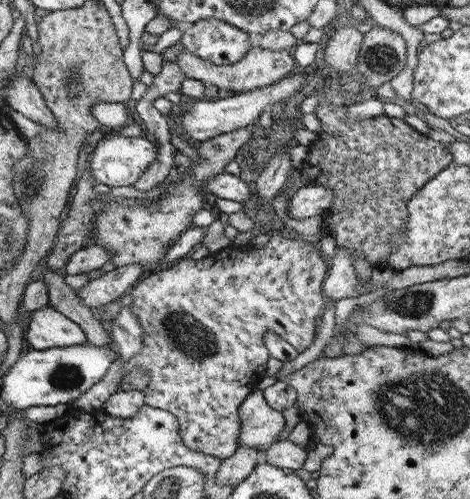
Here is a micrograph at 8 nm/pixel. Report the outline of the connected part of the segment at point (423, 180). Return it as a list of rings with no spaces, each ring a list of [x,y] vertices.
[[[319,99],[319,105],[313,113],[315,120],[321,122],[321,132],[308,147],[307,158],[300,170],[302,177],[310,185],[326,185],[332,189],[332,206],[324,214],[323,230],[328,230],[336,239],[336,248],[345,247],[350,253],[350,261],[356,262],[356,254],[364,256],[374,269],[388,266],[388,257],[392,253],[391,236],[396,231],[404,231],[408,218],[406,203],[440,170],[454,164],[452,151],[446,143],[434,141],[418,132],[404,120],[386,114],[374,118],[364,118],[356,124],[348,120],[348,108],[335,106]]]

